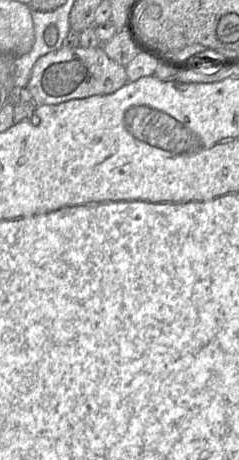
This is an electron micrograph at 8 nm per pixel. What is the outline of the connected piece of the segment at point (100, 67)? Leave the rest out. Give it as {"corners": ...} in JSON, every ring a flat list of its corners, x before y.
{"corners":[[102,45,96,48,62,46,57,51,50,52,36,61,26,87,38,107,95,95,113,94,127,82,125,67,110,59]]}

